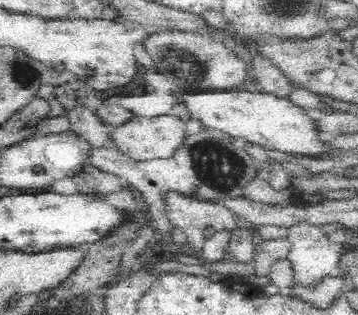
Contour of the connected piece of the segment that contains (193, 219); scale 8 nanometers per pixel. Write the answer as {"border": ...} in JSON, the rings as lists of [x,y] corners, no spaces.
{"border":[[[175,190],[161,192],[165,212],[171,224],[187,236],[187,244],[198,256],[204,244],[203,230],[207,226],[217,231],[235,230],[237,218],[222,203],[187,196]]]}

